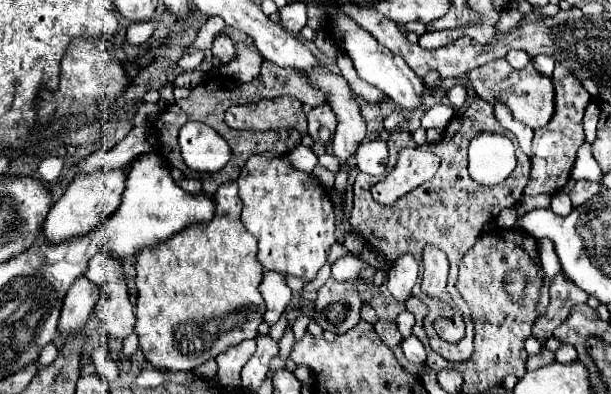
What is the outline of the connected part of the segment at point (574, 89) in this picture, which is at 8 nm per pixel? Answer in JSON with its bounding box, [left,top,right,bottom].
[523,64,591,196]

